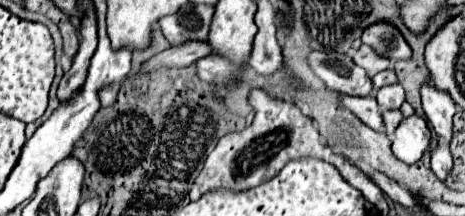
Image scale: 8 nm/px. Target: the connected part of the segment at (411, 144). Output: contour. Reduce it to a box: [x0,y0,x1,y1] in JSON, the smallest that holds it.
[392,115,430,165]

